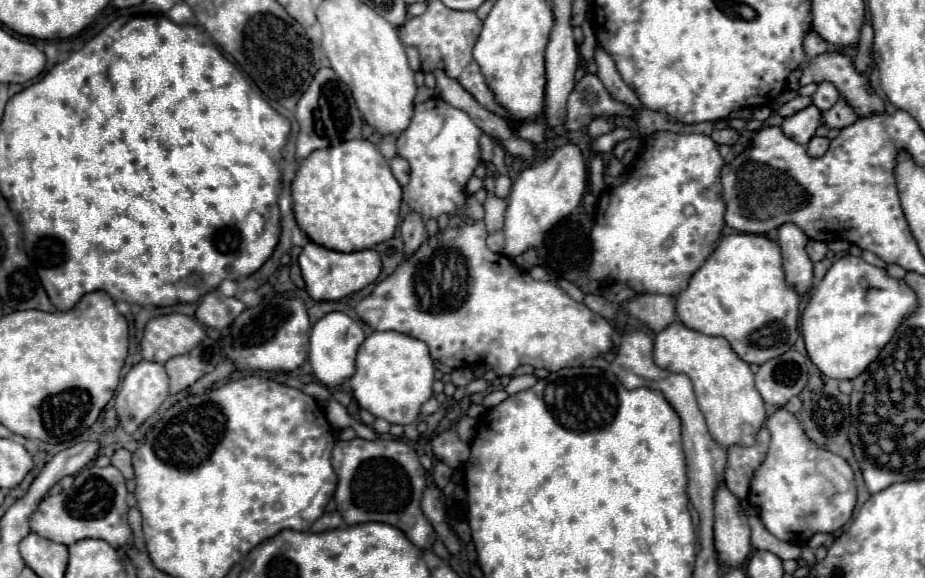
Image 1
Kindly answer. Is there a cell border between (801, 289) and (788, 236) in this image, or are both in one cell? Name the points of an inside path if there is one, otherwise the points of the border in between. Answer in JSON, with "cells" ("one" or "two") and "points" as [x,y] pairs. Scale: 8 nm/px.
{"cells":"one","points":[[786,247]]}

